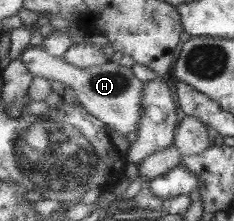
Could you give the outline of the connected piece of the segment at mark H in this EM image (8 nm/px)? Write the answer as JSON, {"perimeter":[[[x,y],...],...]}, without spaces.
{"perimeter":[[[30,45],[27,51],[22,55],[22,62],[29,68],[34,77],[45,77],[49,81],[60,81],[65,85],[70,86],[76,93],[81,105],[91,114],[96,116],[97,119],[102,120],[107,126],[111,126],[113,131],[118,131],[119,135],[123,135],[127,139],[129,133],[141,129],[140,119],[142,118],[142,103],[144,99],[144,85],[145,82],[135,77],[135,73],[131,67],[125,67],[114,62],[107,62],[100,66],[93,66],[88,68],[77,67],[70,64],[64,56],[55,56],[47,53],[41,46]]]}

